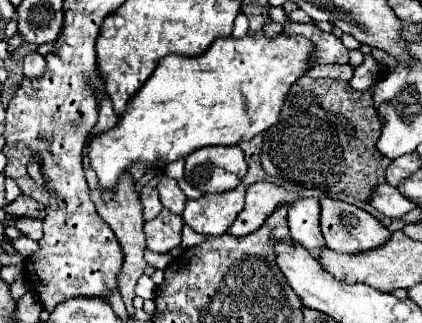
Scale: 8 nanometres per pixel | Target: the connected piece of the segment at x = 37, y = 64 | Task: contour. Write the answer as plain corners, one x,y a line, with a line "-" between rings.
29,52
23,60
23,76
33,80
33,78
41,78
45,72
45,58
37,52

